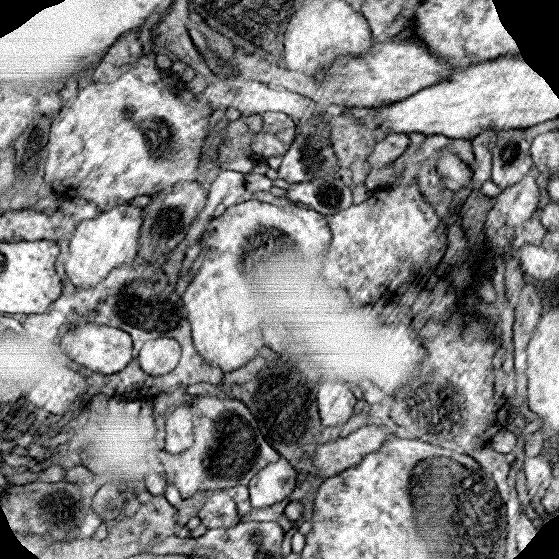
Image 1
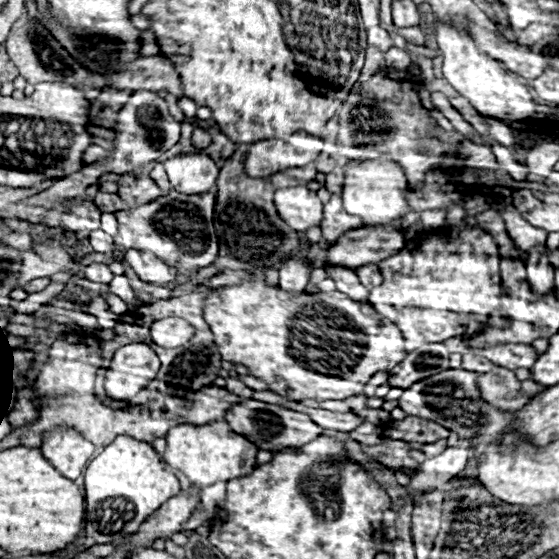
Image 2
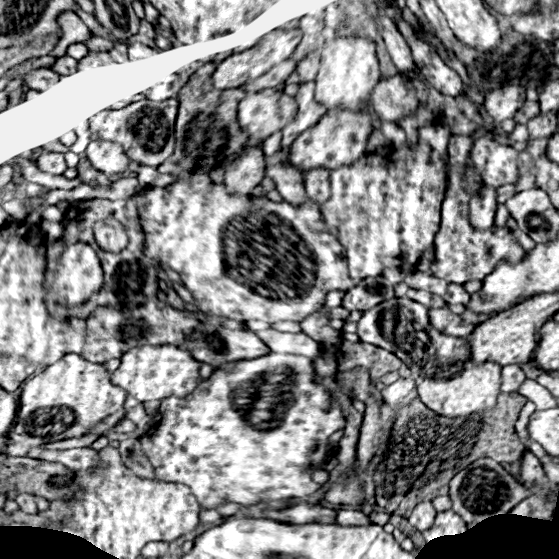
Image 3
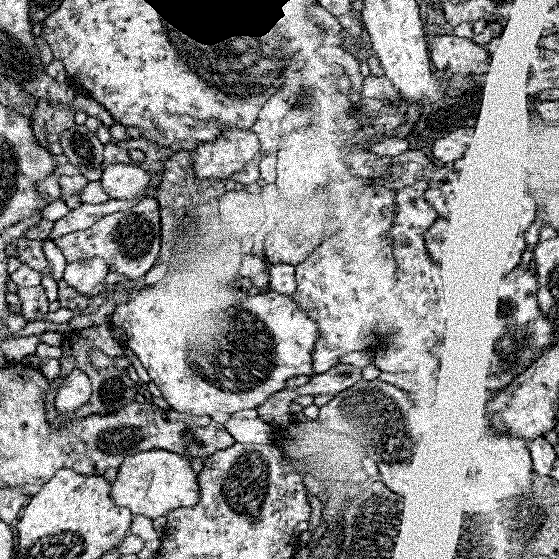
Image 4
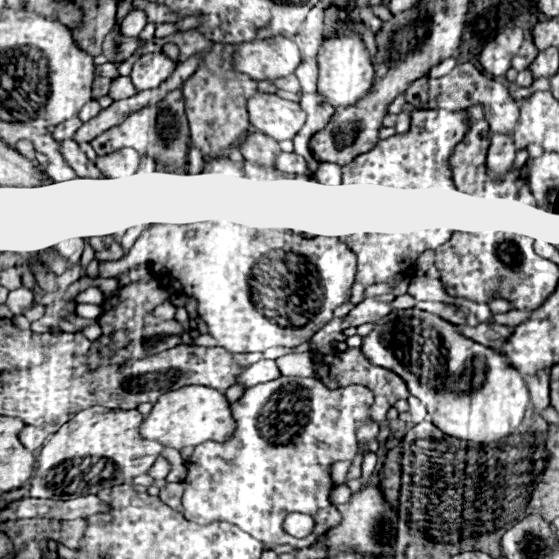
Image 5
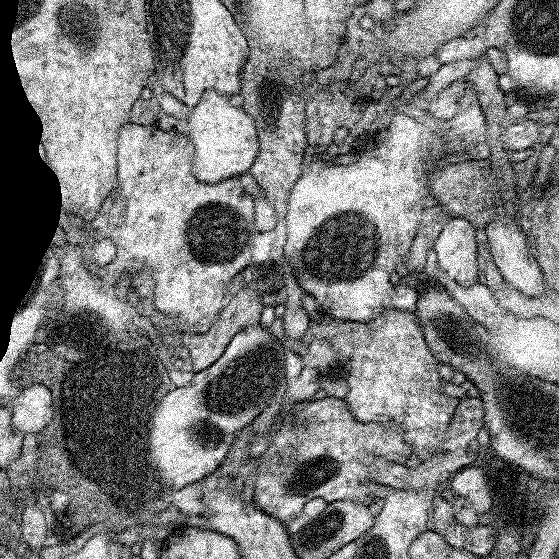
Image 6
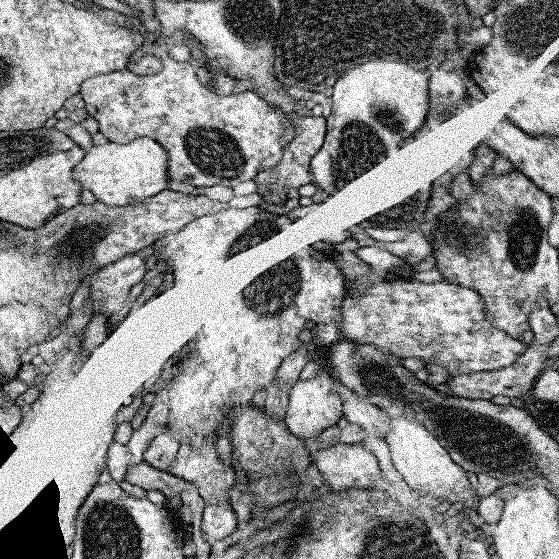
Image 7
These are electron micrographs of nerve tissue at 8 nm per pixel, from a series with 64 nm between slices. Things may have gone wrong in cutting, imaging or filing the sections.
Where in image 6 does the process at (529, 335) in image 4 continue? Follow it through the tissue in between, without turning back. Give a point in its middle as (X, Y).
(337, 459)

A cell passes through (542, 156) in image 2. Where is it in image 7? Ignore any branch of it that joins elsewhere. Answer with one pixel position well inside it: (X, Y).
(549, 386)

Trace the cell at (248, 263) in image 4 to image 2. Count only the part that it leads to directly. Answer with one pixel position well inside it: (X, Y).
(346, 280)

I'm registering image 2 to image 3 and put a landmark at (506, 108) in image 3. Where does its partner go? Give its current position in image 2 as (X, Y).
(543, 158)

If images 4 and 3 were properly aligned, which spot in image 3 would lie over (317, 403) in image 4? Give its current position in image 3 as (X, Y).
(357, 315)

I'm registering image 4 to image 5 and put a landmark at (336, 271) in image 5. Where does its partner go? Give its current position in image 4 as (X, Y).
(291, 331)

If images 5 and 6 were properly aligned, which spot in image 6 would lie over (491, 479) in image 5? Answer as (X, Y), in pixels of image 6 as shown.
(113, 440)

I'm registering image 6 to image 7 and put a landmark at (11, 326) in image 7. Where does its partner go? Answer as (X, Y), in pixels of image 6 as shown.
(322, 7)

